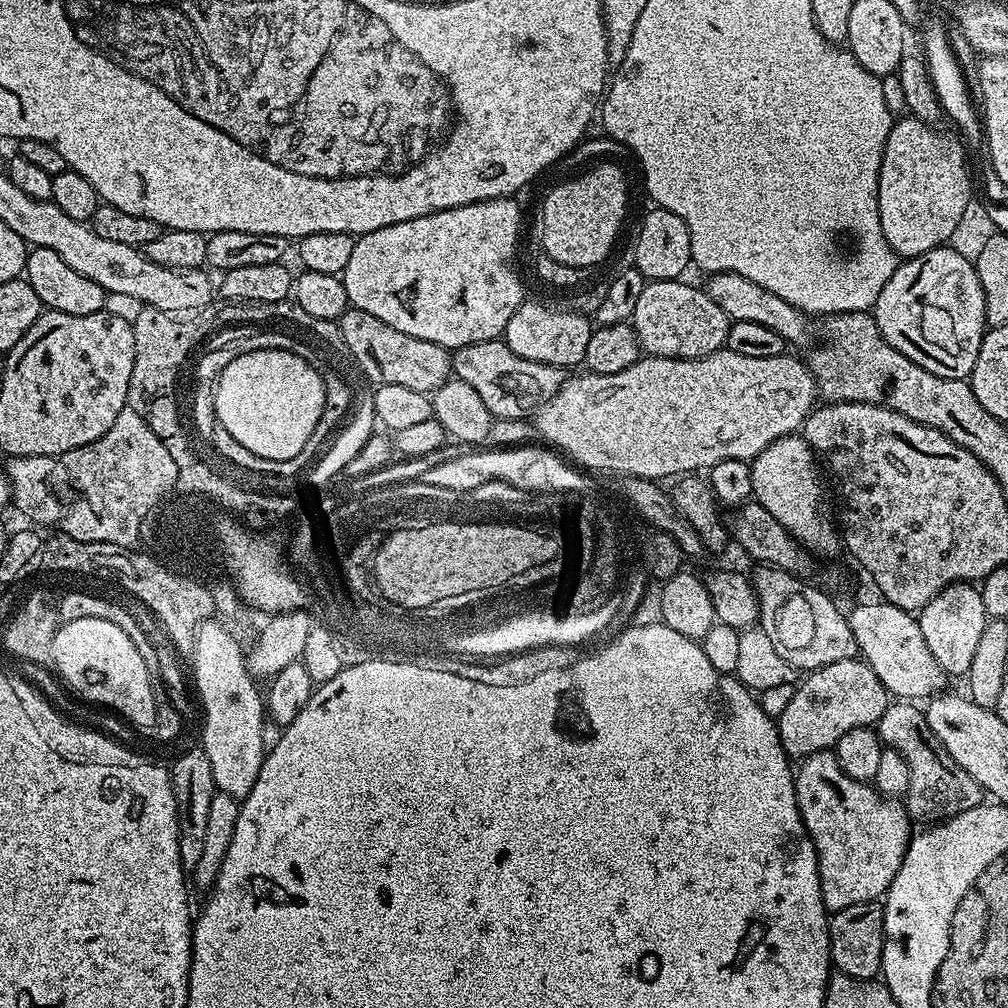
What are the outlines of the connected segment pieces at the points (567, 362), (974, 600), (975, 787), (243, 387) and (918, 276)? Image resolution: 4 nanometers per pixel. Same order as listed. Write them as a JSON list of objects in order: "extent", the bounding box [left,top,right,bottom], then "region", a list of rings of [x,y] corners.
[{"extent":[502,302,594,370],"region":[[[525,302],[518,306],[518,310],[514,310],[502,339],[510,351],[522,358],[572,370],[575,364],[584,364],[586,345],[594,331],[593,321],[589,317],[588,320],[576,312],[555,312],[544,304]]]},{"extent":[918,582,989,677],"region":[[[972,582],[947,584],[928,605],[918,613],[922,638],[934,654],[934,662],[942,666],[949,677],[967,677],[970,662],[974,662],[974,653],[978,651],[978,641],[982,639],[982,630],[986,630],[989,622],[986,606],[982,606],[982,594],[979,587]]]},{"extent":[874,699,985,826],"region":[[[893,699],[886,706],[886,714],[882,714],[874,727],[880,733],[881,744],[898,750],[898,754],[906,758],[906,766],[910,766],[906,807],[909,817],[917,825],[932,826],[985,803],[984,789],[966,774],[966,770],[962,770],[962,766],[958,766],[958,762],[954,762],[954,758],[950,758],[934,730],[930,730],[927,711],[919,703]]]},{"extent":[215,349,324,459],"region":[[[258,349],[242,354],[220,372],[215,387],[216,419],[252,455],[292,459],[304,447],[324,404],[321,373],[298,354],[282,349]]]},{"extent":[874,246,986,380],"region":[[[952,246],[935,248],[921,256],[913,256],[905,259],[903,262],[897,263],[894,274],[886,282],[886,286],[882,286],[882,290],[878,294],[878,302],[874,309],[874,315],[878,330],[884,335],[886,342],[890,346],[894,346],[894,350],[906,354],[906,358],[910,358],[910,362],[922,366],[922,370],[930,370],[930,374],[938,374],[942,378],[954,378],[955,380],[968,380],[971,377],[972,371],[974,370],[974,362],[978,362],[978,350],[980,349],[980,343],[986,331],[984,295],[982,294],[982,282],[978,282],[975,263],[969,257],[967,260],[962,253],[955,252]]]}]

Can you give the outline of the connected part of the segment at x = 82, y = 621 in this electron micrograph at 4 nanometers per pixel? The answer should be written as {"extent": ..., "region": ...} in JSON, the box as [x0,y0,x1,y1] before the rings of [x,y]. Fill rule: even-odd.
{"extent":[50,615,155,730],"region":[[[77,615],[75,619],[65,619],[54,634],[50,664],[59,679],[76,691],[81,701],[111,710],[136,730],[151,729],[155,722],[154,690],[150,690],[150,670],[146,670],[134,642],[106,618]]]}

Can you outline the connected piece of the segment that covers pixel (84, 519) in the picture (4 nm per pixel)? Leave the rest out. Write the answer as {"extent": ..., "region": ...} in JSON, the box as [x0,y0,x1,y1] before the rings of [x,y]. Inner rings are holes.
{"extent":[62,406,180,550],"region":[[[126,406],[120,411],[118,418],[114,418],[114,426],[110,426],[110,430],[102,434],[102,438],[86,446],[78,446],[78,450],[70,450],[64,455],[62,464],[68,475],[68,484],[80,497],[72,504],[72,517],[63,521],[62,532],[82,543],[98,543],[106,537],[109,544],[120,549],[128,550],[136,546],[132,544],[140,540],[140,527],[143,526],[144,519],[168,491],[177,487],[180,474],[171,457],[169,445],[163,444],[160,437],[161,433],[153,429],[142,414]]]}

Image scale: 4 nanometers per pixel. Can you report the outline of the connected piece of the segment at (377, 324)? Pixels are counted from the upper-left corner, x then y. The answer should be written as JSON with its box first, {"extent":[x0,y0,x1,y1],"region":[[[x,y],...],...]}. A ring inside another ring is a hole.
{"extent":[338,307,452,394],"region":[[[349,307],[338,321],[339,339],[348,347],[356,364],[373,380],[373,385],[393,384],[406,386],[409,390],[418,390],[429,394],[437,392],[452,376],[452,352],[434,342],[402,334],[394,326],[386,326],[382,318],[366,314],[366,310]]]}

